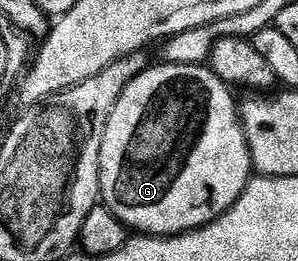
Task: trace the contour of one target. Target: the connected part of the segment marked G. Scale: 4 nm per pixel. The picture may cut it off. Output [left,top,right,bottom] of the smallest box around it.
[100,63,252,238]

